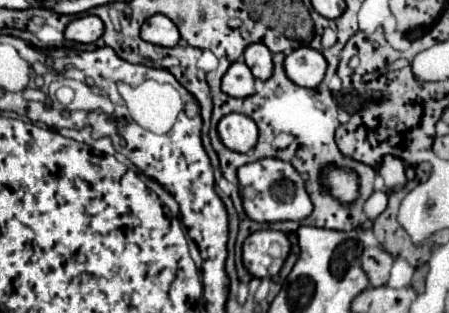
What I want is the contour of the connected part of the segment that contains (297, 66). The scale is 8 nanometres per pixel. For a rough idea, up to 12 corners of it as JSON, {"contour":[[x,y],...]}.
{"contour":[[300,47],[286,55],[290,81],[312,89],[326,73],[316,49]]}

